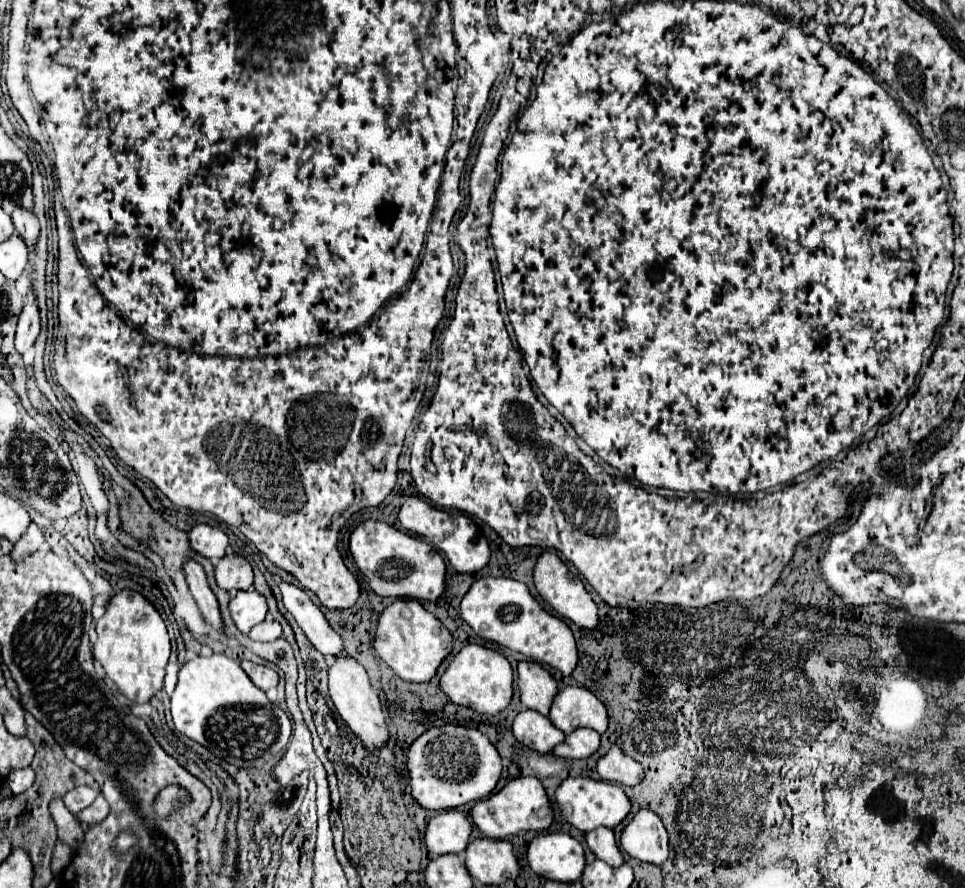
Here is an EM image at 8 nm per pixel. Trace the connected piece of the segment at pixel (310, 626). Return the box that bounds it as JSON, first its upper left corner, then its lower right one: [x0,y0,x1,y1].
[278,581,344,657]

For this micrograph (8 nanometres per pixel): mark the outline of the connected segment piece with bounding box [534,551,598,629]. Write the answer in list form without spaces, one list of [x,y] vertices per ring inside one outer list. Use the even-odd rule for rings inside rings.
[[[544,551],[536,565],[534,565],[534,585],[538,589],[538,593],[542,595],[542,599],[560,615],[560,617],[566,617],[570,621],[574,621],[576,625],[580,627],[586,627],[586,629],[594,629],[598,625],[598,609],[596,609],[596,603],[592,601],[590,593],[586,591],[584,583],[580,581],[580,577],[576,577],[568,565],[556,555],[556,553],[550,553],[550,551]]]

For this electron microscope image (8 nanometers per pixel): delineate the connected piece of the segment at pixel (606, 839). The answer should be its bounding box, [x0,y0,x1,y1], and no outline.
[586,827,624,867]

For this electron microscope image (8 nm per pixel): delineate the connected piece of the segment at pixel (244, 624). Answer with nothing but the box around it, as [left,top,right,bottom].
[230,587,268,633]

